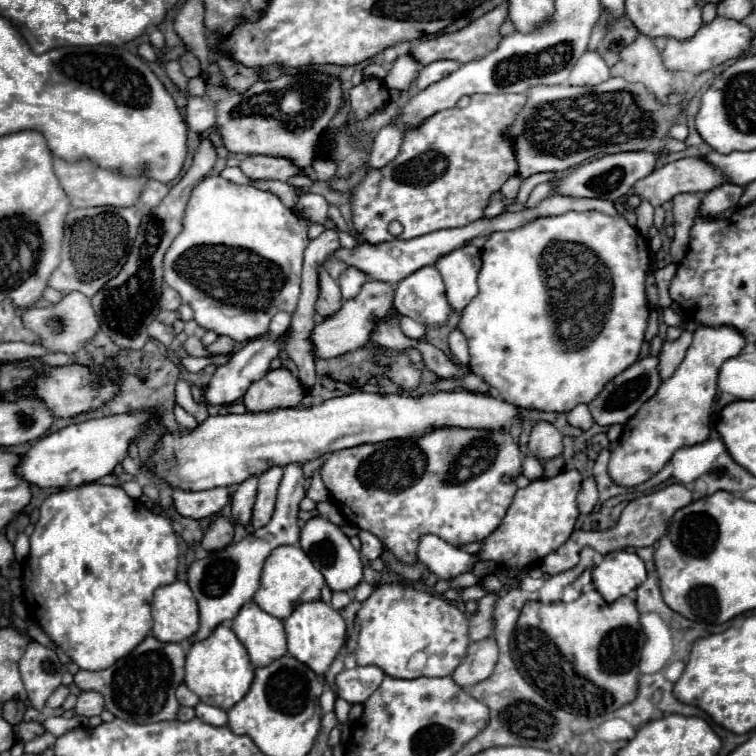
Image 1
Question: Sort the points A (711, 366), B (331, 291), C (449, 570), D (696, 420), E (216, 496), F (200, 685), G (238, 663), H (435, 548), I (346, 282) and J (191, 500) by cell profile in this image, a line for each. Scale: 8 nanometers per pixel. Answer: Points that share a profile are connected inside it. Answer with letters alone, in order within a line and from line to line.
A D
B
C H
E J
F G
I

